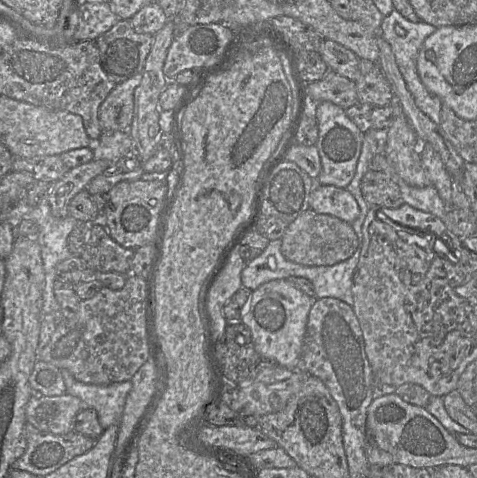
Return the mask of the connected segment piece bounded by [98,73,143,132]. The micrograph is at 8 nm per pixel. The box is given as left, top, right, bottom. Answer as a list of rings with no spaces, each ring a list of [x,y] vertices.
[[[143,74],[116,84],[100,105],[98,118],[103,132],[128,131],[132,124],[135,106],[134,91],[142,81]]]

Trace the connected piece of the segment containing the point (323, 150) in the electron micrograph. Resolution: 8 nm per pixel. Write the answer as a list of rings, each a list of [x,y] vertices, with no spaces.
[[[329,101],[319,103],[316,118],[319,136],[315,145],[318,148],[322,169],[319,176],[314,180],[316,184],[346,188],[356,172],[364,133],[349,119],[345,109]]]

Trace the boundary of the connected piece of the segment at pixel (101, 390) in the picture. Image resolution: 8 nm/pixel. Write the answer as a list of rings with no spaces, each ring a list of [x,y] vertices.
[[[61,369],[61,372],[66,386],[66,394],[78,397],[83,403],[83,409],[88,407],[93,408],[97,412],[98,420],[104,430],[111,425],[118,425],[119,430],[119,424],[122,418],[124,405],[127,395],[132,388],[132,382],[124,381],[110,385],[86,384],[76,380],[66,369]]]

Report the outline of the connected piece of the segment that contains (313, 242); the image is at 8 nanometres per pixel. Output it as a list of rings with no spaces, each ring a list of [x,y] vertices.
[[[309,208],[288,224],[281,241],[281,252],[291,262],[305,266],[332,266],[354,254],[358,238],[350,223]]]

